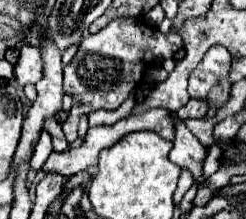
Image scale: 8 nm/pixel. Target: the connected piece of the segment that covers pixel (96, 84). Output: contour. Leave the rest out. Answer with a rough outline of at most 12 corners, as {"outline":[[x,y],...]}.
{"outline":[[115,18],[81,40],[65,66],[73,108],[63,122],[117,110],[137,86],[147,54],[173,58],[179,34]]}

